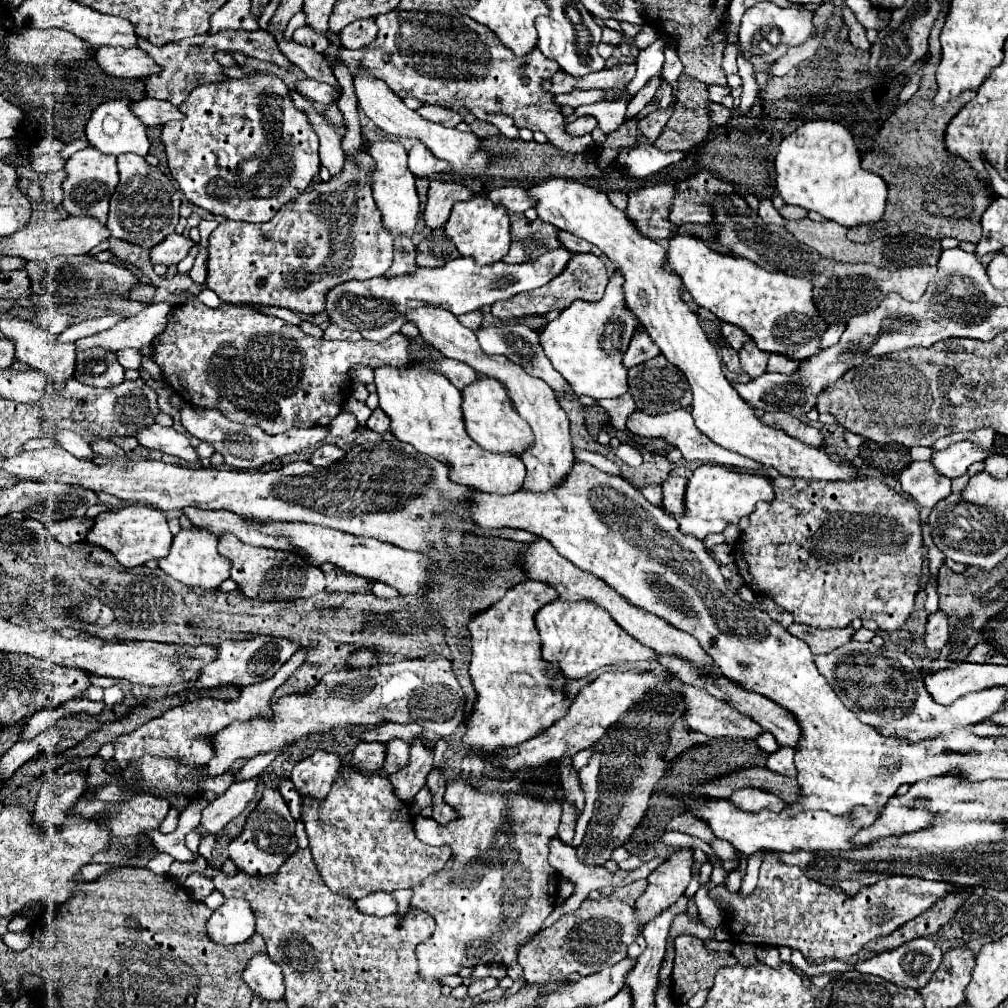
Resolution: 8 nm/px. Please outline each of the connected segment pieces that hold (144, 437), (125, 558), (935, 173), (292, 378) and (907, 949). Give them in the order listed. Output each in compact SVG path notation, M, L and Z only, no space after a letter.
M155 423L147 429L141 429L137 433L137 441L139 441L139 445L143 445L147 449L175 455L175 457L185 459L185 461L197 461L199 459L195 447L187 439L187 435L175 431L173 427L161 427Z
M125 505L117 511L99 513L93 519L93 527L87 535L87 543L93 547L101 547L117 557L117 561L125 567L145 565L149 559L161 559L169 553L171 547L171 531L163 511L151 505Z
M941 55L931 57L923 71L919 91L907 105L897 107L897 111L879 131L873 151L863 155L863 169L877 173L883 181L887 181L889 199L887 211L879 225L851 227L847 231L847 239L855 243L871 243L879 237L895 237L911 231L935 241L941 241L943 237L955 237L959 241L977 243L981 239L981 215L991 205L991 193L979 179L973 177L971 167L965 161L947 155L943 149L943 133L947 123L965 103L971 101L975 91L963 91L945 105L935 105L933 97L937 93L937 81L933 65L939 61Z
M187 301L175 309L169 311L167 315L167 327L163 333L159 333L153 343L153 361L159 365L163 377L171 383L173 391L185 401L185 403L193 403L197 407L203 407L203 409L217 409L221 411L229 421L235 421L235 423L243 423L243 425L257 425L261 427L267 435L277 435L277 433L283 433L283 431L289 431L289 429L309 429L309 427L315 427L319 425L321 421L325 419L335 419L339 413L341 413L341 407L343 403L347 401L347 385L351 385L351 379L349 379L349 369L353 369L355 365L367 365L367 367L383 367L383 365L389 365L389 367L411 367L415 365L415 359L411 357L409 353L409 341L405 335L401 333L395 333L391 337L387 337L385 341L367 341L367 339L361 339L357 343L349 343L349 341L327 341L327 339L317 339L317 337L311 337L307 333L301 331L301 327L295 327L295 325L289 325L277 317L271 317L271 315L265 315L265 313L259 313L255 311L253 307L241 307L241 305L223 305L223 307L217 307L217 309L211 309L199 301Z
M915 939L915 941L909 941L907 945L901 945L899 949L893 949L893 951L887 951L887 953L877 953L867 961L859 961L859 963L855 963L855 969L863 974L883 977L885 981L891 981L899 987L921 989L929 983L929 979L939 969L941 955L943 955L941 949L931 939Z

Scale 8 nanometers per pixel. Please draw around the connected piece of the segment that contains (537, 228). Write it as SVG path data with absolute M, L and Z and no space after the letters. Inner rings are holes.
M525 217L511 223L511 249L503 261L507 263L523 263L543 255L547 249L557 249L561 243L557 239L557 229L547 225L545 221L527 221ZM519 235L519 239L517 239Z

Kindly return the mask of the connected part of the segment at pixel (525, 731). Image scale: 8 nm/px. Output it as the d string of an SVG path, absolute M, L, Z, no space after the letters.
M521 581L511 587L503 599L491 609L471 619L473 657L469 665L471 681L477 691L477 703L467 723L463 741L469 749L499 749L499 745L517 745L553 725L567 713L567 699L561 689L549 689L543 677L540 635L535 626L535 613L559 599L559 593L549 583Z

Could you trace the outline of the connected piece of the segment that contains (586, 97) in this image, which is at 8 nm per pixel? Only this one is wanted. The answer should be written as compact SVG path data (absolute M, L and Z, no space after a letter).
M575 91L575 93L565 93L565 95L555 95L553 101L557 101L557 105L569 105L569 107L579 107L579 105L589 105L589 103L597 103L603 99L603 91Z

